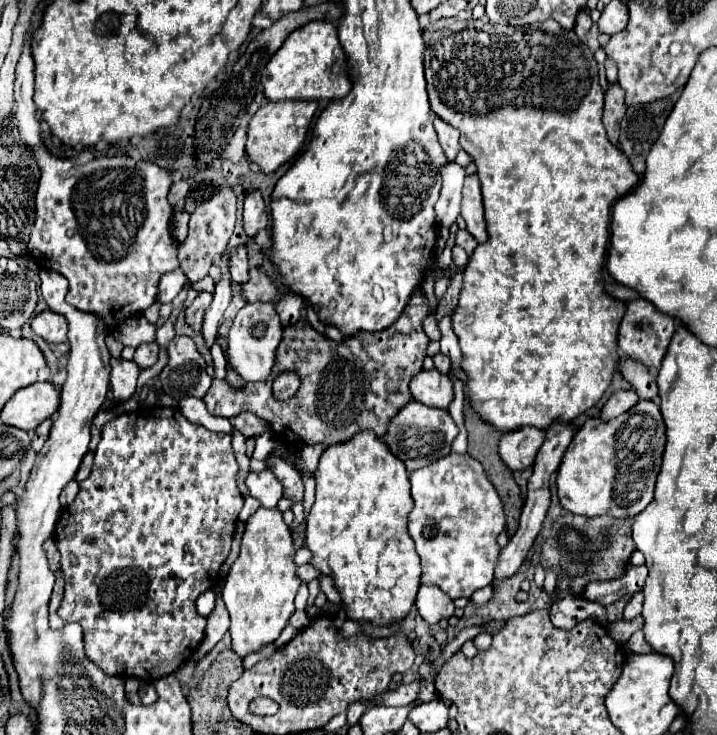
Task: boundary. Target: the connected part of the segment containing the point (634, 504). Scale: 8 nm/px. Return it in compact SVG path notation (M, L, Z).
M640 400L634 410L614 420L588 418L570 442L558 468L560 504L572 514L634 518L652 500L660 472L666 432L660 408L652 400Z

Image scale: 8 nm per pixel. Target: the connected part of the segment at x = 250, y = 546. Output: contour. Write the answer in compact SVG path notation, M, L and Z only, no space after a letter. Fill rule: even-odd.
M260 506L246 522L240 554L230 568L222 590L222 600L226 602L232 622L228 630L232 650L240 658L272 644L294 614L294 598L300 588L296 564L292 560L294 552L292 534L282 520L282 512L278 508L268 510Z

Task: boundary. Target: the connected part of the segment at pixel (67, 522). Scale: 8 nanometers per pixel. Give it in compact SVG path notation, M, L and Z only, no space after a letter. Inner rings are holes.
M166 406L140 408L136 412L120 414L118 418L104 424L102 438L94 452L92 472L86 480L80 482L80 492L76 500L68 508L64 508L60 514L60 520L56 526L56 544L62 554L60 566L64 570L64 580L66 580L66 590L64 590L60 608L58 608L58 616L64 622L82 624L86 656L94 664L102 666L102 670L106 670L108 674L154 682L158 678L174 674L182 664L188 662L188 658L192 658L194 650L200 646L204 638L206 618L198 614L196 600L202 592L214 588L214 584L218 582L218 572L224 560L228 558L236 520L244 504L244 498L236 486L236 474L238 474L238 464L232 452L232 438L228 434L216 434L216 432L206 430L200 424L188 422L178 408L166 408Z

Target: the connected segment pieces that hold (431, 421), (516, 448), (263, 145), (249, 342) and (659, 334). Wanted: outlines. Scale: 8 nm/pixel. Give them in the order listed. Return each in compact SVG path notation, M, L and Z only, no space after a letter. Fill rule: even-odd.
M412 400L406 406L402 406L394 418L390 418L384 442L386 442L388 450L406 464L406 470L412 472L412 470L418 470L422 466L428 466L430 462L436 462L440 458L448 456L456 434L458 434L458 428L456 428L454 420L450 418L448 410L442 410L436 406L426 406L426 404Z
M522 428L510 434L502 434L498 454L502 462L508 466L508 470L526 470L534 464L534 458L538 454L538 448L542 446L546 434L538 428Z
M280 100L260 106L258 112L250 118L246 128L246 156L250 162L258 164L262 172L270 174L286 160L290 160L306 140L308 126L314 118L318 104L304 100Z
M254 302L246 304L234 318L234 324L226 336L228 350L226 350L226 362L228 366L238 372L246 382L266 382L270 376L270 370L276 362L276 348L282 340L282 326L278 320L278 314L274 310L274 304L270 302ZM262 324L262 336L254 336L256 326Z
M644 298L628 300L626 302L626 312L624 312L624 316L620 320L620 326L618 326L618 348L620 348L620 352L624 356L642 362L648 368L656 368L658 370L660 364L662 364L662 358L664 358L664 354L668 350L668 344L672 340L674 330L676 330L674 318L670 318L666 314L660 314Z

